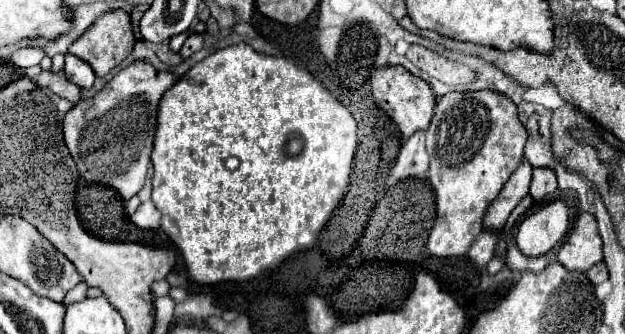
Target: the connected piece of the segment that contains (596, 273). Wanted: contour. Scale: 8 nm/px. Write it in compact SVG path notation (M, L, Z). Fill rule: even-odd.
M597 263L597 265L593 265L585 275L587 275L587 279L589 279L589 281L593 281L593 285L603 283L603 281L607 281L607 279L609 279L609 273L607 273L605 263Z

